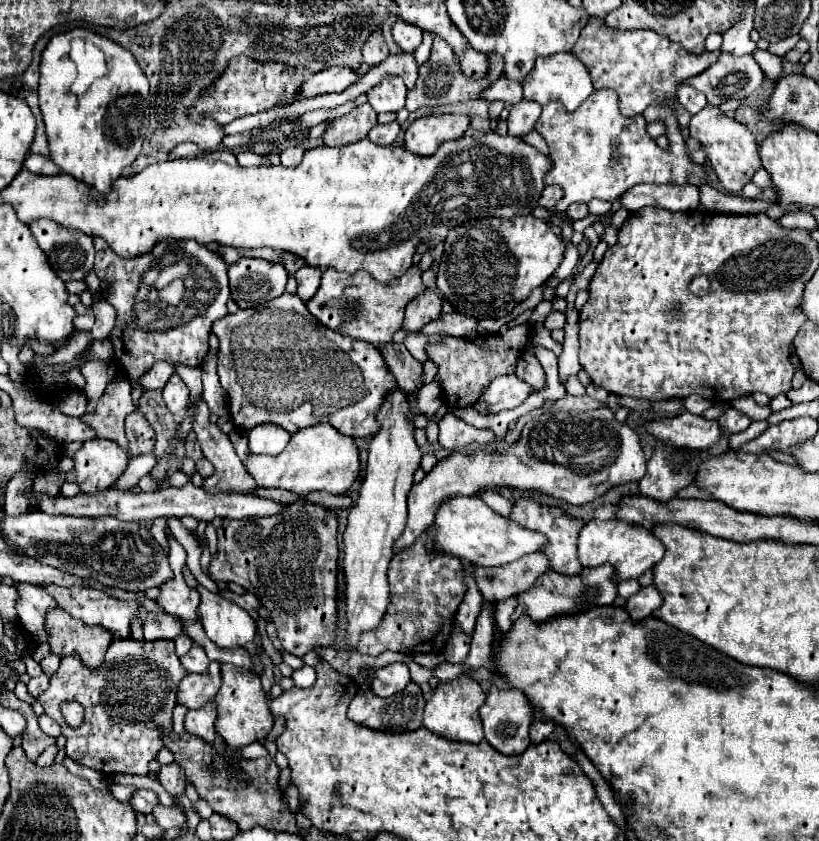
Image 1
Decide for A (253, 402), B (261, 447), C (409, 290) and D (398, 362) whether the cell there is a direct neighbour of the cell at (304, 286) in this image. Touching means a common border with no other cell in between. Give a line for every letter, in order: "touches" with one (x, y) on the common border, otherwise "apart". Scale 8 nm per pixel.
A: touches (300, 298)
B: apart
C: touches (317, 288)
D: apart

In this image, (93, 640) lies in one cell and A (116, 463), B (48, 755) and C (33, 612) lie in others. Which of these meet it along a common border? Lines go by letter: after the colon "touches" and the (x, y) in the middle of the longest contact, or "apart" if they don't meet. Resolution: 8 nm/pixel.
A: apart
B: apart
C: touches (44, 623)

